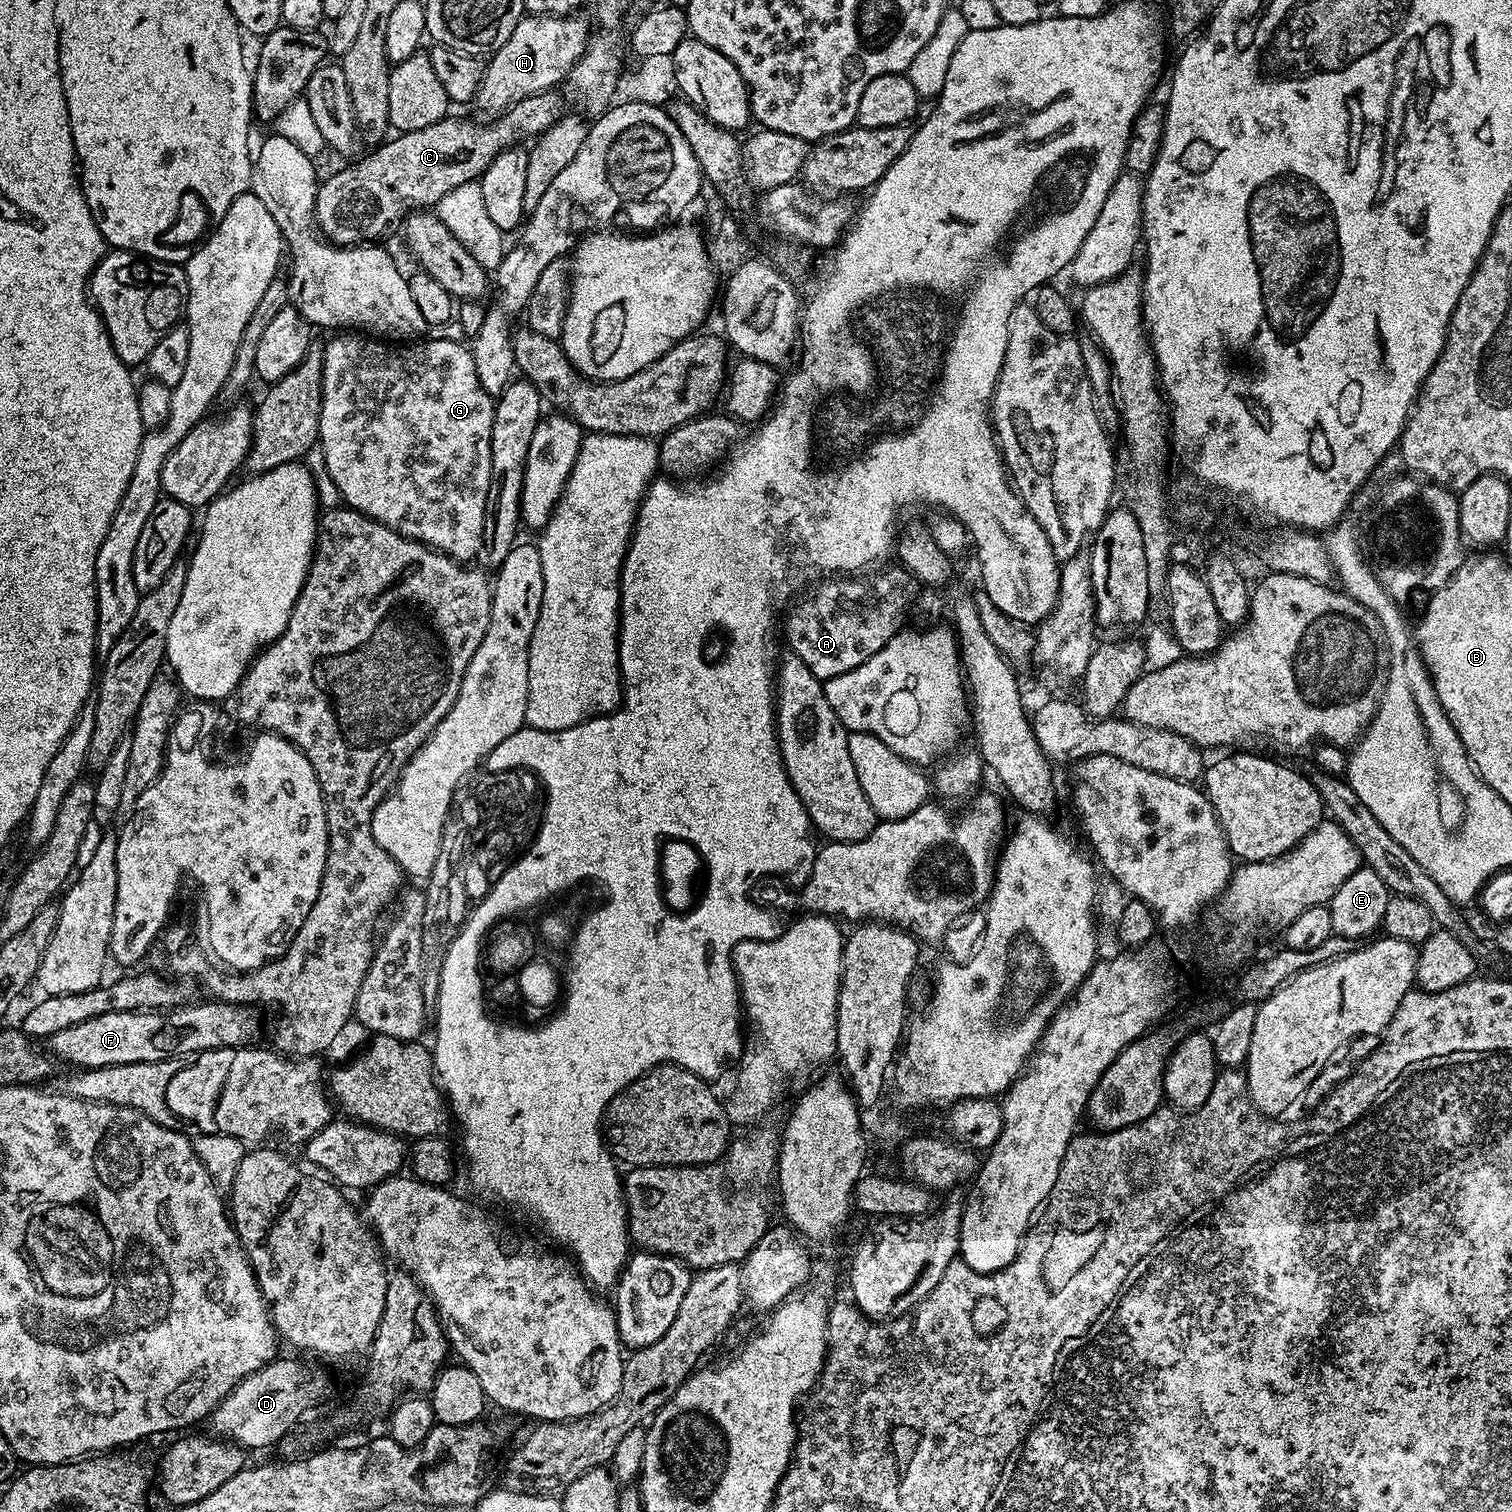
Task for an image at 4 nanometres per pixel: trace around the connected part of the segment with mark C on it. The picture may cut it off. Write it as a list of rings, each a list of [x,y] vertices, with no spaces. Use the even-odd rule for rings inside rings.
[[[549,90],[528,96],[502,115],[484,122],[488,124],[445,118],[417,132],[385,139],[379,147],[369,151],[372,152],[369,156],[361,155],[352,162],[357,164],[334,173],[319,185],[316,227],[327,241],[339,246],[379,241],[379,236],[386,235],[391,224],[399,225],[410,210],[427,209],[450,194],[450,190],[463,183],[479,181],[500,152],[524,142],[520,140],[528,142],[545,132],[562,115],[558,93]]]

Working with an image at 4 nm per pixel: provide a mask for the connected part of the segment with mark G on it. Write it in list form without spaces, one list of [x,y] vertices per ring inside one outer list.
[[[340,334],[337,340],[323,345],[324,385],[322,386],[322,410],[320,411],[320,439],[326,470],[338,486],[340,499],[349,508],[369,516],[374,522],[394,530],[411,540],[444,553],[457,562],[468,562],[481,555],[484,546],[484,523],[486,522],[486,494],[490,494],[490,434],[494,422],[494,398],[478,382],[471,351],[459,340],[430,340],[397,346],[360,334]]]

